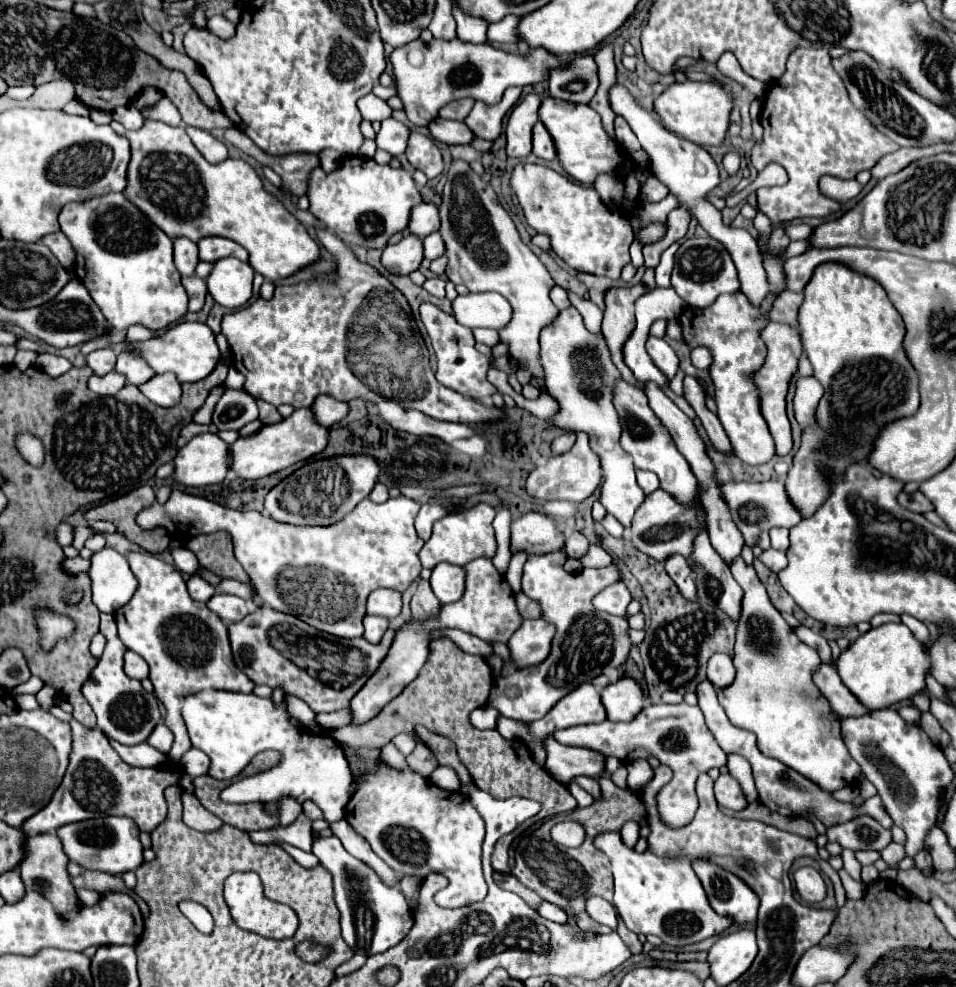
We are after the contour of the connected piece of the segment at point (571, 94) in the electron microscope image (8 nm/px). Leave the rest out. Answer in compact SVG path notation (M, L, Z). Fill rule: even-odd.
M577 55L571 67L551 71L549 93L571 103L589 103L599 87L597 63L593 55Z

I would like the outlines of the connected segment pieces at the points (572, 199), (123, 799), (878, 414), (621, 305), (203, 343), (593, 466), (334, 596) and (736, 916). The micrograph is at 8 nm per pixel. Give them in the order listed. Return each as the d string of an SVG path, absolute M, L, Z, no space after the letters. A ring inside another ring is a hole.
M519 163L511 173L511 191L519 199L527 223L551 239L551 251L571 269L591 275L619 279L623 265L629 263L633 231L627 217L611 213L593 187L573 183L569 177L541 165Z
M71 721L73 729L73 751L69 757L67 773L53 793L53 799L31 819L27 819L19 829L25 835L51 833L67 823L107 817L107 815L123 815L137 823L137 827L145 833L151 833L159 823L167 817L167 805L163 791L167 785L177 785L183 777L183 767L171 763L169 767L151 767L139 769L127 765L109 745L107 737L99 729L87 731L79 721Z
M821 263L811 281L807 283L805 301L799 309L799 331L803 337L805 353L813 365L813 375L825 387L825 397L819 401L817 411L817 429L809 429L803 433L803 443L793 459L793 467L785 479L785 491L791 499L791 505L807 519L813 515L821 503L827 499L829 489L823 477L823 467L841 473L843 467L851 463L863 463L865 457L873 449L873 441L879 429L895 421L899 417L909 417L919 407L919 391L917 391L917 373L911 369L907 355L903 351L903 335L905 327L885 295L885 289L871 277L861 275L849 269L843 263Z
M647 268L643 281L639 285L635 285L635 287L613 287L605 293L605 305L607 307L605 307L605 317L603 317L603 335L605 335L607 347L609 347L611 359L613 359L615 367L621 371L623 379L627 379L629 383L635 383L639 387L643 387L643 385L635 381L631 369L623 363L621 347L635 327L633 303L637 301L637 297L641 297L655 287L654 269Z
M197 321L175 323L167 331L147 339L147 341L127 341L127 337L125 337L121 351L139 353L147 361L147 365L151 369L155 369L155 373L171 371L171 373L177 375L179 383L187 383L187 381L193 383L193 381L199 381L199 379L207 377L213 371L219 357L221 357L221 351L215 343L213 331L205 323L197 323Z
M584 432L576 433L575 447L563 455L551 457L545 465L539 465L527 477L527 493L537 501L585 501L601 483L601 465L597 455L589 449L589 437Z
M173 491L169 501L165 505L153 503L151 507L145 507L137 515L137 523L143 529L155 529L163 527L169 535L175 533L179 541L185 543L185 539L191 539L199 533L213 533L213 531L229 531L233 535L235 545L235 557L251 577L257 595L275 611L291 613L299 619L303 619L307 625L337 635L337 637L361 637L363 635L363 617L365 617L365 601L367 595L375 589L394 589L403 593L421 573L421 561L419 561L419 549L423 547L423 539L417 537L413 521L419 513L419 503L407 497L389 499L381 505L363 499L351 515L341 519L339 523L333 523L331 527L303 527L303 525L289 525L289 523L277 523L271 517L265 517L259 511L237 511L227 509L219 503L213 503L209 499L189 495L183 491Z
M693 861L693 871L703 883L711 909L739 925L757 919L757 895L735 875L707 861Z

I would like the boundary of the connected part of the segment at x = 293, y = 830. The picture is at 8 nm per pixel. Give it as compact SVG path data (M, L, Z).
M301 815L293 825L289 827L275 827L269 831L249 831L249 839L253 843L270 844L277 841L291 843L293 847L299 847L303 851L311 851L313 843L313 829L309 827L309 819Z

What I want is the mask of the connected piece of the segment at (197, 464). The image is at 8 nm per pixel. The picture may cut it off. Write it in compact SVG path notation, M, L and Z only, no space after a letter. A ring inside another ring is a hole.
M213 433L193 437L173 459L175 483L185 487L221 483L229 471L227 443Z

